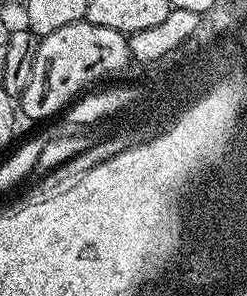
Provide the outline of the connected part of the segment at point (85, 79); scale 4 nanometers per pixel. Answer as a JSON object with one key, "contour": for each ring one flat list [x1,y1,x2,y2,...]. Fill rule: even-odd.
{"contour":[[87,20,66,24,66,28,58,28,58,32,40,38,30,84,26,84,18,99,19,113,28,118,52,118,66,111,89,88,95,87,92,85,99,78,118,73,129,62,128,39,122,32,90,24]]}

